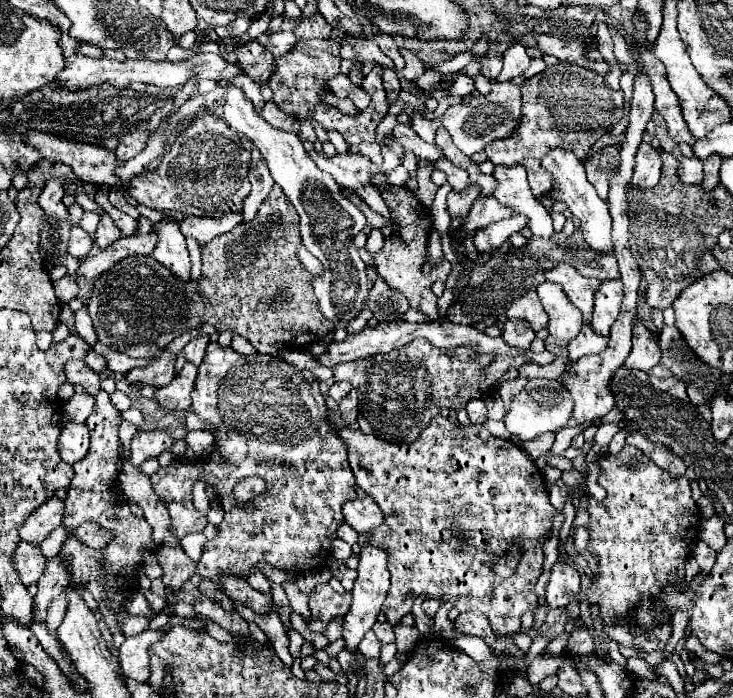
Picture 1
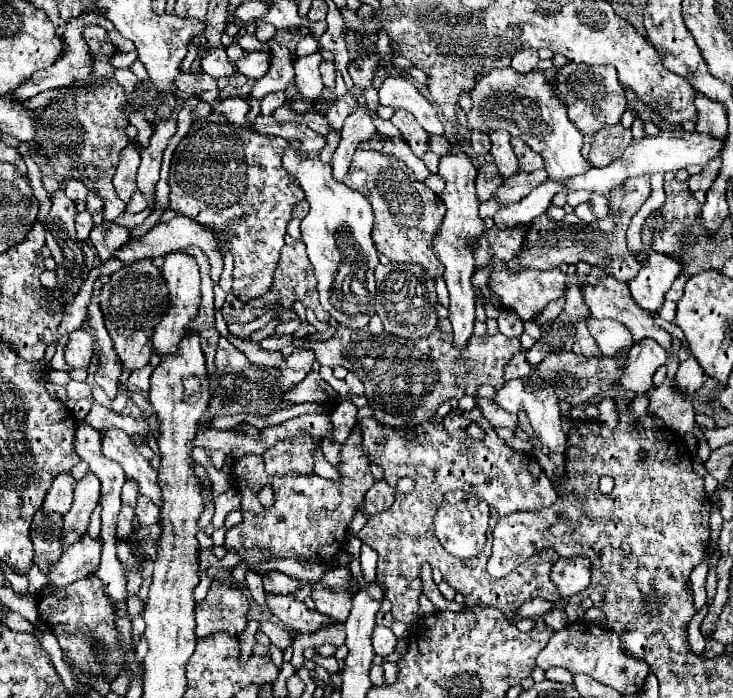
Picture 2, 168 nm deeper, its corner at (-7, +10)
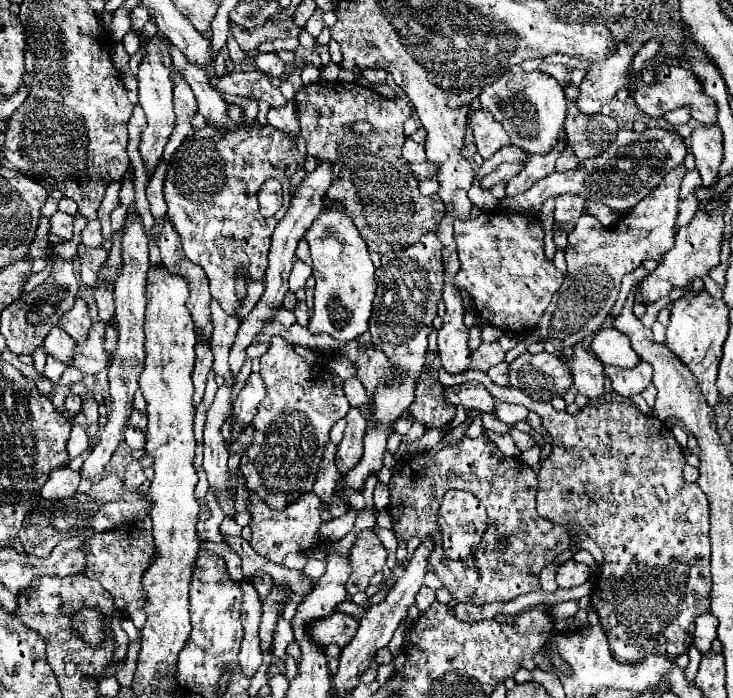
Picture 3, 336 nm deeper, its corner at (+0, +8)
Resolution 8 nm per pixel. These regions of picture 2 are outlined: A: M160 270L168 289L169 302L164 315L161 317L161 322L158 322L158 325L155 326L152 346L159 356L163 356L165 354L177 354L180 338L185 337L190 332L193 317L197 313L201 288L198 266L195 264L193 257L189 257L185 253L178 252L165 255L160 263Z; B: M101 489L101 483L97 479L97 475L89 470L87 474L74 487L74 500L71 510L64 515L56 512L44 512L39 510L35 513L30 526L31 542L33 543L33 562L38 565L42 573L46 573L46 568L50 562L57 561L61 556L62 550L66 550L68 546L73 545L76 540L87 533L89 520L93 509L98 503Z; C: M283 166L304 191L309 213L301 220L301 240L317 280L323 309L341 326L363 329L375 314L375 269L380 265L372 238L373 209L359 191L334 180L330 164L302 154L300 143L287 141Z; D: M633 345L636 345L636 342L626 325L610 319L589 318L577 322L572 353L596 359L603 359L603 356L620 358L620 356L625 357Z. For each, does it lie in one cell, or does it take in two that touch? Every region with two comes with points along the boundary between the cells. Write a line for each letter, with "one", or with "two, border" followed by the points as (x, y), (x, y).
A: one
B: two, border (64, 516), (62, 534), (59, 537), (62, 549)
C: one
D: two, border (586, 320), (588, 332), (603, 355)

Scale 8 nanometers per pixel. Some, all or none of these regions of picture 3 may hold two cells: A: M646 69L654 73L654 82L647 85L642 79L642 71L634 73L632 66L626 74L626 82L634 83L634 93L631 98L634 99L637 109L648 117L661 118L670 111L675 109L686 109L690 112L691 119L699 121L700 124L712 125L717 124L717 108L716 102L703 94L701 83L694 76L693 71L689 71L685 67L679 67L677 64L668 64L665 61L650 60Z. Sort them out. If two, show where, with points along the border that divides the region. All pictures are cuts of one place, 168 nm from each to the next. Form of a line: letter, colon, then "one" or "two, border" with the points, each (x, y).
A: one

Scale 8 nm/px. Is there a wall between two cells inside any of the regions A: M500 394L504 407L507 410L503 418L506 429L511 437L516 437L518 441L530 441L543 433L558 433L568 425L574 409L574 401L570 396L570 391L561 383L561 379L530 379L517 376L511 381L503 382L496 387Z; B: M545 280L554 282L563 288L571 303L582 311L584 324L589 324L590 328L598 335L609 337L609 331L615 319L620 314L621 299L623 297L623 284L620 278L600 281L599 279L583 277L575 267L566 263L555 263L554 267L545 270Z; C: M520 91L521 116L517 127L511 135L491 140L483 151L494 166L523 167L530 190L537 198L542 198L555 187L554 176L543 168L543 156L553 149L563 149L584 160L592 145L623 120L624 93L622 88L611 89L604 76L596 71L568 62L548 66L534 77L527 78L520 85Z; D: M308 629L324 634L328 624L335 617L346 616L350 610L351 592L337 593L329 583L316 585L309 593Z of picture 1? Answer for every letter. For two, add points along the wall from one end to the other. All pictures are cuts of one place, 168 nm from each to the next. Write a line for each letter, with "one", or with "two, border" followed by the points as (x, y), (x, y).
A: two, border (527, 380), (523, 388), (512, 399), (509, 410)
B: two, border (601, 281), (593, 293), (593, 306), (589, 324)
C: one
D: one

